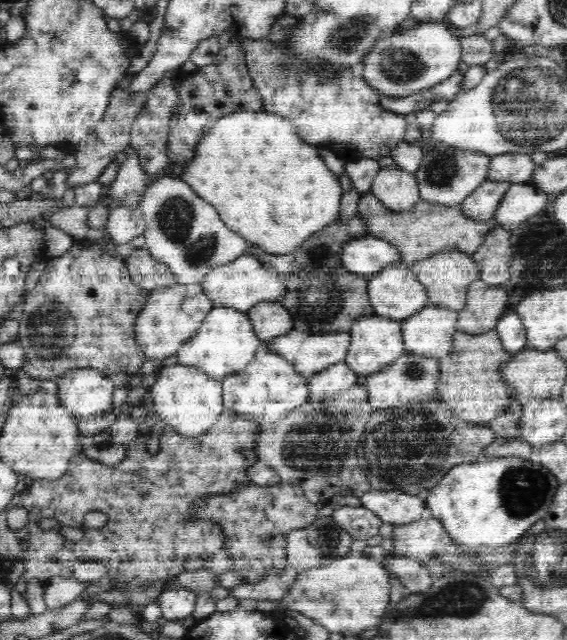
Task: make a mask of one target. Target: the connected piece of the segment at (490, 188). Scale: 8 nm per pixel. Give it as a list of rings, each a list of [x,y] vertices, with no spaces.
[[[487,180],[458,207],[465,211],[466,217],[473,217],[474,220],[490,220],[495,216],[511,186],[510,181]]]

